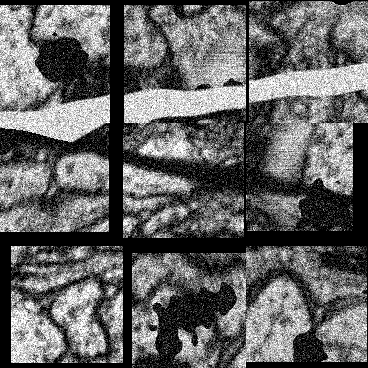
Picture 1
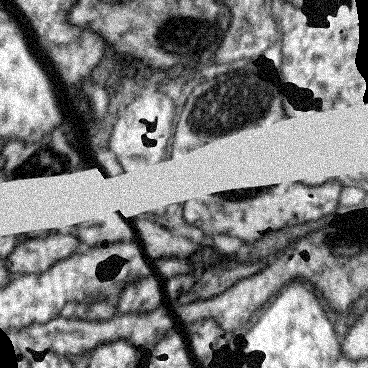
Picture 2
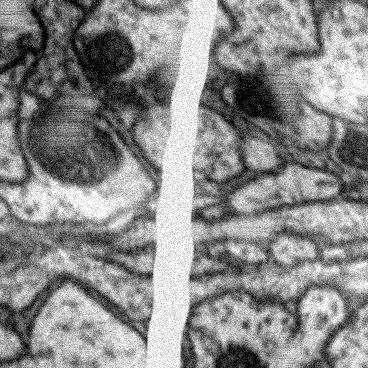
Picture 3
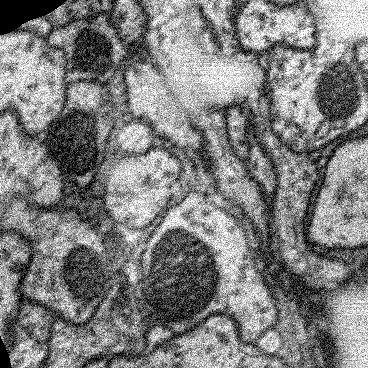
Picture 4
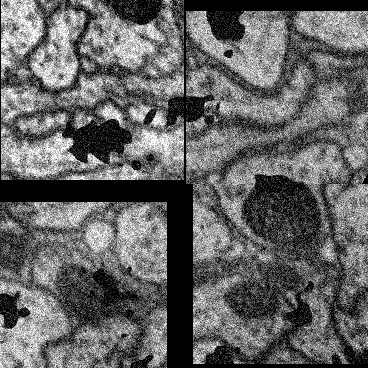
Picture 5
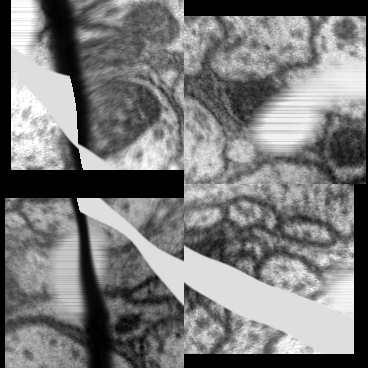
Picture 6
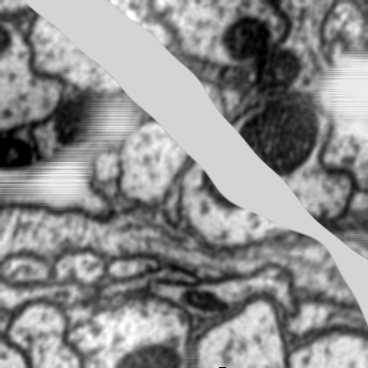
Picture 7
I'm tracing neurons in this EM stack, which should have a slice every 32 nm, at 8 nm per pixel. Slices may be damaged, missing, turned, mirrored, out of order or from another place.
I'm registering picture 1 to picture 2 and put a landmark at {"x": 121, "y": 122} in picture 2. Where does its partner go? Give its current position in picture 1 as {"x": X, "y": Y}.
{"x": 151, "y": 140}

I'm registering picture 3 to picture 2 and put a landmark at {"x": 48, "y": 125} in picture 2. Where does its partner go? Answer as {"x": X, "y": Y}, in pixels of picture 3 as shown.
{"x": 338, "y": 109}

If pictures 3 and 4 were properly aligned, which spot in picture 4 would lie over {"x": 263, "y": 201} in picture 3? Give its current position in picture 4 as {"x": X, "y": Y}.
{"x": 184, "y": 126}

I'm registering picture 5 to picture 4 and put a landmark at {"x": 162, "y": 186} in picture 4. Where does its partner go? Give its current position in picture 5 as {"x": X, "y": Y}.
{"x": 159, "y": 226}

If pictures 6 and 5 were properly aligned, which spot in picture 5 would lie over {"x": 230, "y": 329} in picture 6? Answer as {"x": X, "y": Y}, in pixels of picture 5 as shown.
{"x": 74, "y": 51}

